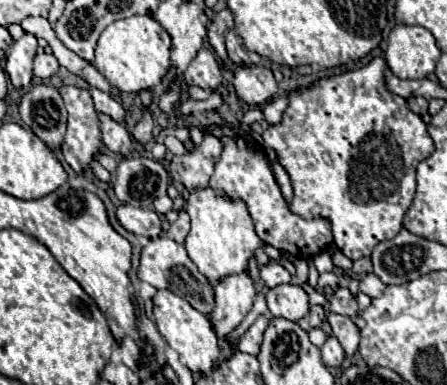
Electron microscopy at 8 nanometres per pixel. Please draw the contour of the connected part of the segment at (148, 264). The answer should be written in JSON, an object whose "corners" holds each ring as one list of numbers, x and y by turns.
{"corners":[[158,236,158,238,148,240,148,244,142,248,142,254,140,254,138,278,152,284,158,290,166,288,166,290,176,292,180,298,188,300,202,314,210,314,210,310,214,308,214,288,212,288,212,284,196,270,196,266,188,258,184,246,170,240,170,238]]}

